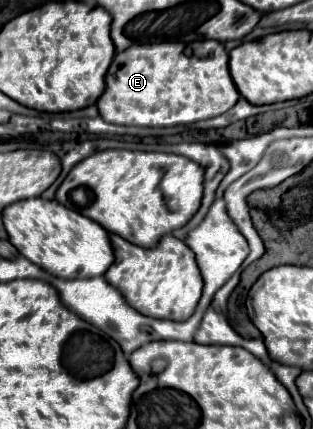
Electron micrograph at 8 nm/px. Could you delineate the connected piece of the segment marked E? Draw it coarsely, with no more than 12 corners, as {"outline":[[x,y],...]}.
{"outline":[[221,42],[115,54],[97,102],[123,126],[193,124],[239,100]]}

